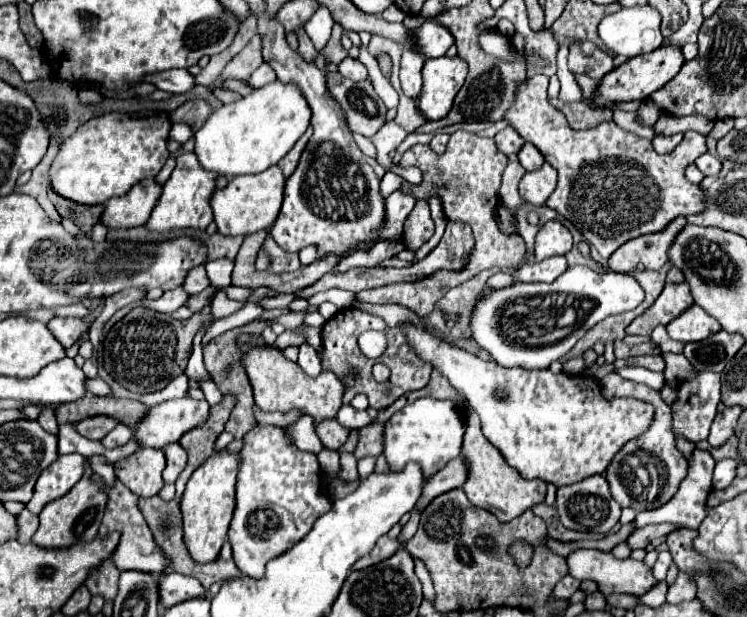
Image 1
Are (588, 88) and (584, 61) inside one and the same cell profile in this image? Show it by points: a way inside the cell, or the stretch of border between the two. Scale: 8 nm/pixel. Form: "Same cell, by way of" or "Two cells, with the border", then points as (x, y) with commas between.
Two cells, with the border (575, 74), (588, 75), (588, 77), (591, 77), (592, 79), (595, 79), (599, 82)

